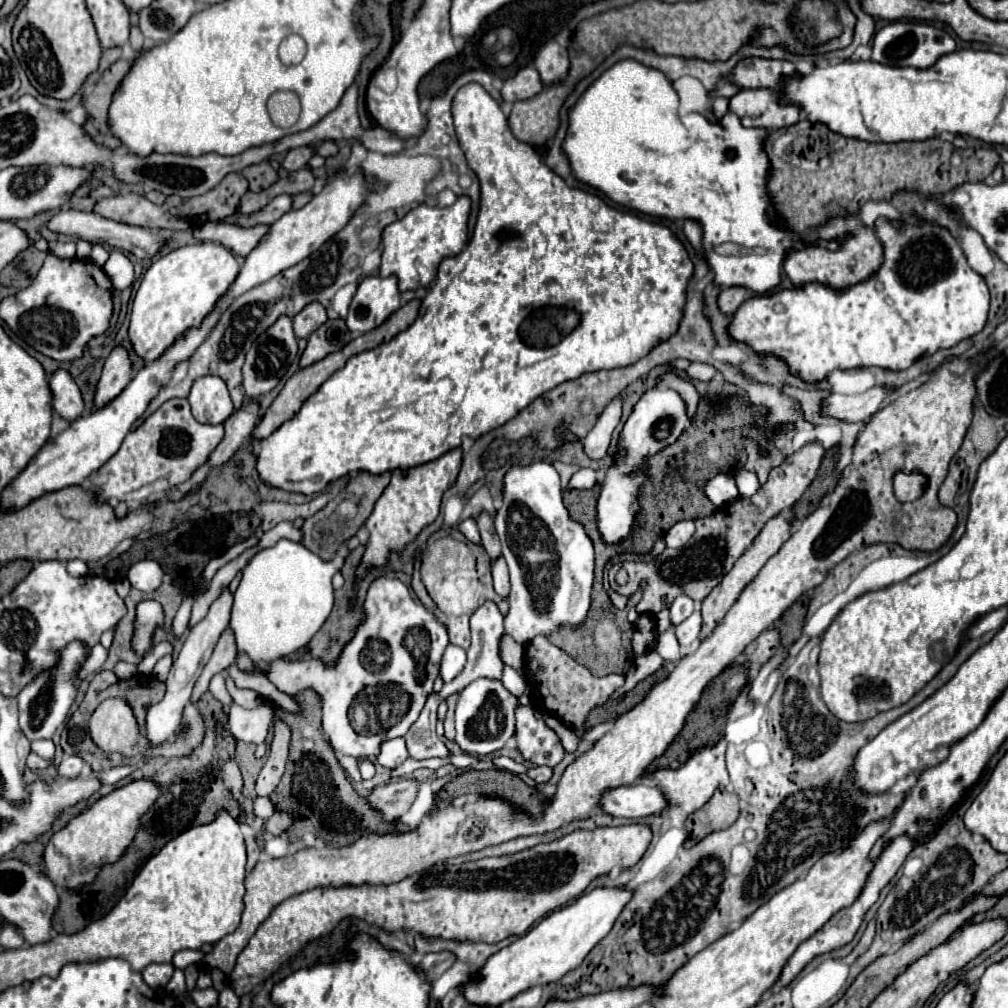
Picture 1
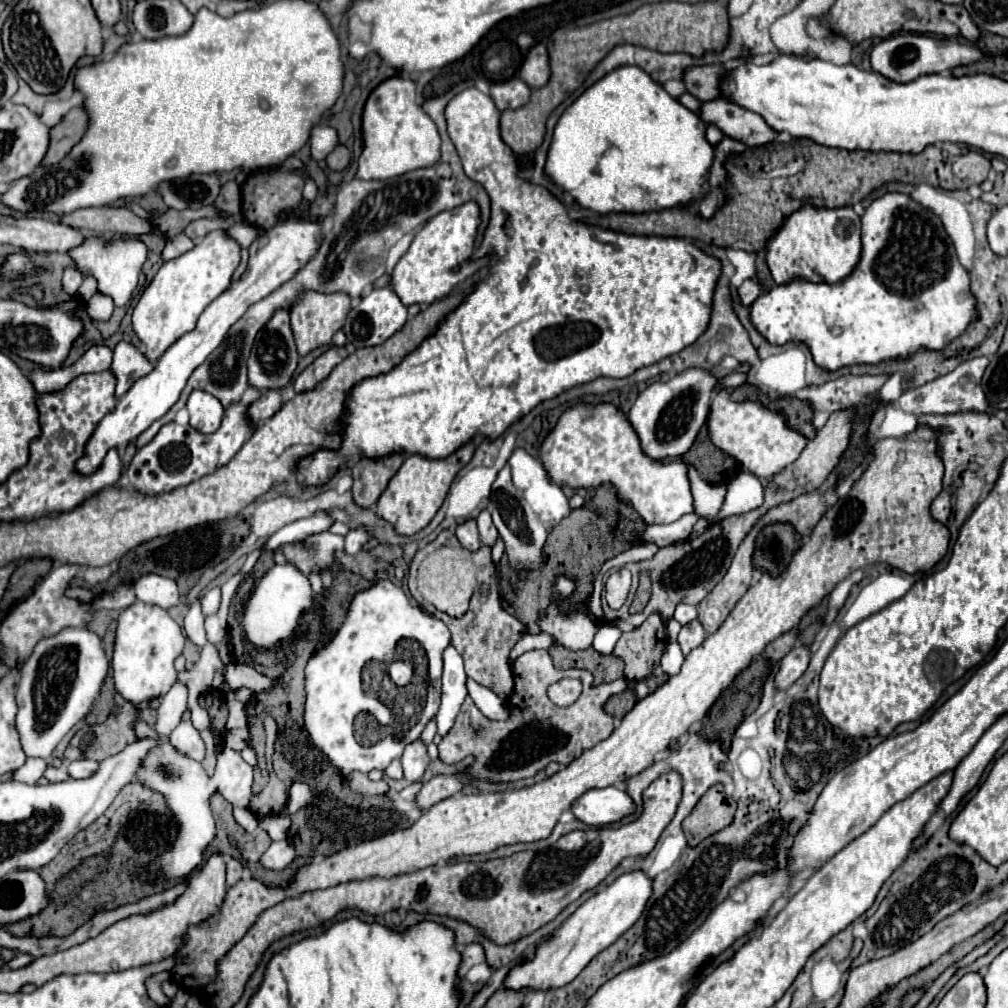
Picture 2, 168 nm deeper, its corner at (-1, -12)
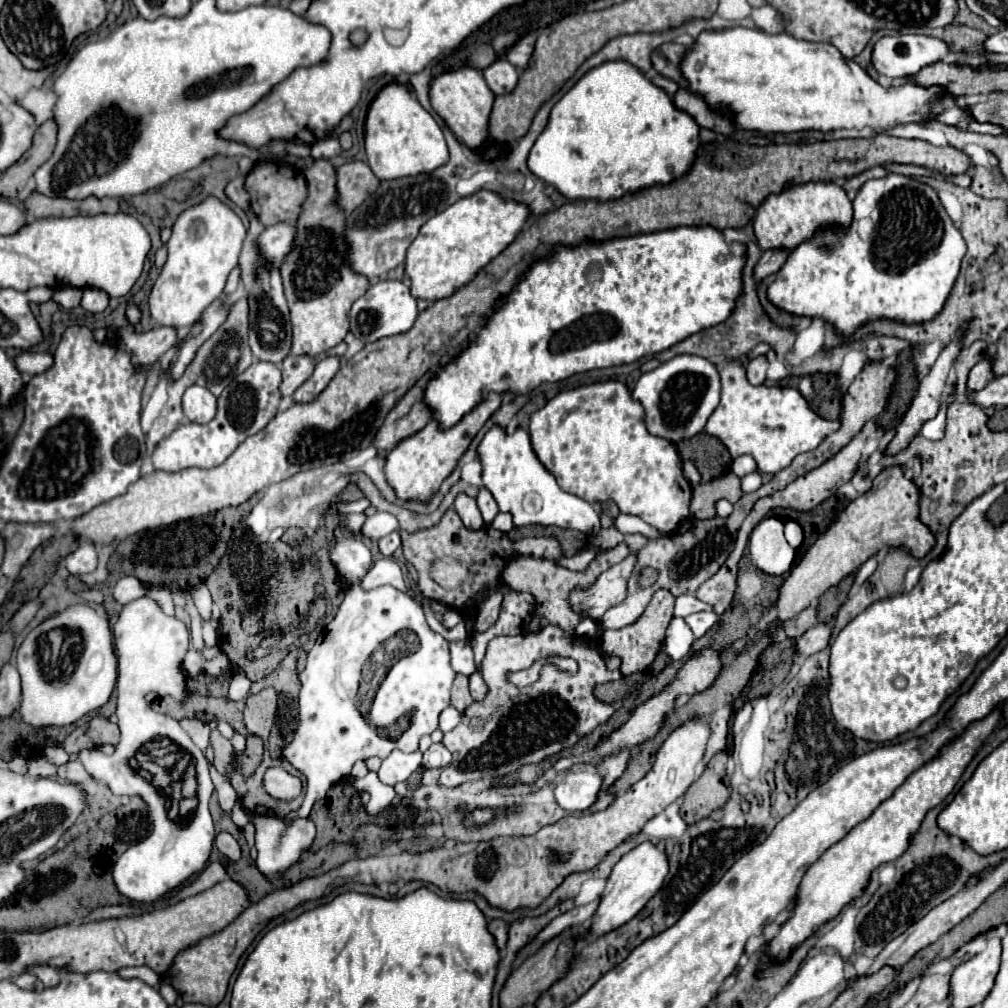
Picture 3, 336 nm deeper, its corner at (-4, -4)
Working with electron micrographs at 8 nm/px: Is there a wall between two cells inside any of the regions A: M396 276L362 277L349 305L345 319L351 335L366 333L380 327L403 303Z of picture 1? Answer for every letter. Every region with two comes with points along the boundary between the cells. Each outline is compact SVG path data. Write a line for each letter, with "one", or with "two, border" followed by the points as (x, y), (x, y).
A: one

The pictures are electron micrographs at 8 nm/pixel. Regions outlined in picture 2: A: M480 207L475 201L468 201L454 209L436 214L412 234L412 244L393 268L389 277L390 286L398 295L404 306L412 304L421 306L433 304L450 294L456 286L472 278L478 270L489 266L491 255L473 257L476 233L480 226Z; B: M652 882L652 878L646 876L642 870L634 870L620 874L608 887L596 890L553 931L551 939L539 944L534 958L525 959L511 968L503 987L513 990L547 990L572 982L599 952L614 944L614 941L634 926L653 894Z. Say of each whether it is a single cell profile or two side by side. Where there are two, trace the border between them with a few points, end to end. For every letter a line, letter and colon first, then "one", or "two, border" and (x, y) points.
A: one
B: one

